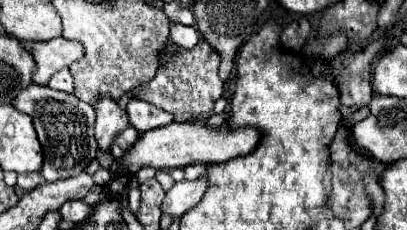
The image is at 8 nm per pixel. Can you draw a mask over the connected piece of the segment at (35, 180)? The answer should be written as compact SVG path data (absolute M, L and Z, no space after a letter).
M22 173L22 175L18 175L18 187L20 187L20 189L30 191L30 189L38 187L40 183L42 183L40 173Z

